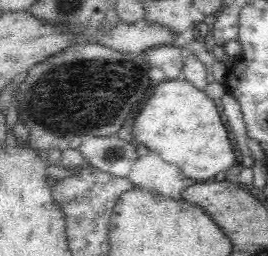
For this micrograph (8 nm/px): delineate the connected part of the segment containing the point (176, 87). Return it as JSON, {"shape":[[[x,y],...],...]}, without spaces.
{"shape":[[[164,79],[153,88],[153,94],[141,105],[131,124],[130,141],[134,144],[143,144],[145,149],[157,153],[163,161],[179,168],[182,176],[194,178],[198,182],[214,177],[218,172],[228,171],[235,162],[225,124],[214,101],[207,98],[203,90],[197,90],[189,82],[181,79]]]}

